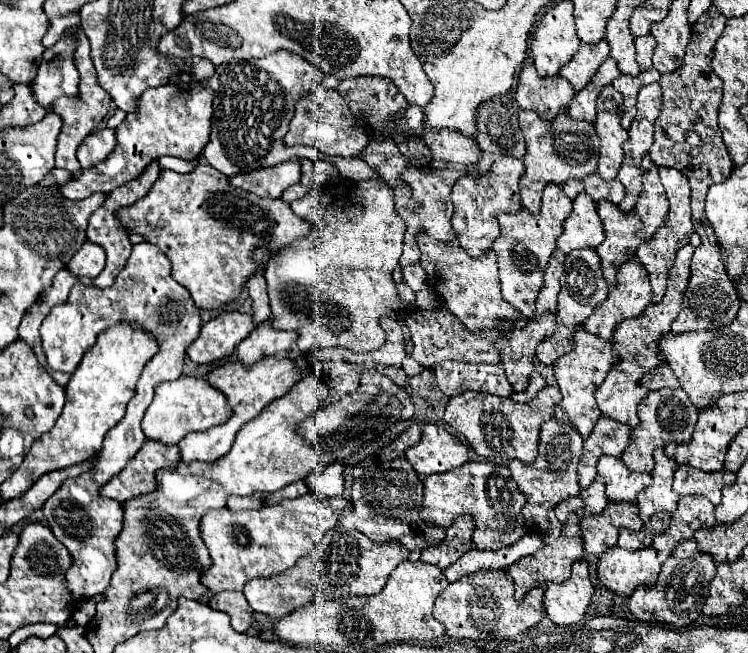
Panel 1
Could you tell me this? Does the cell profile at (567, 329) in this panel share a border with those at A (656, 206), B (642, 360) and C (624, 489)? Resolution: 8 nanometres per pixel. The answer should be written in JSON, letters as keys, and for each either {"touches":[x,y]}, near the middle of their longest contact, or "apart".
{"A":{"touches":[601,268]},"B":"apart","C":"apart"}

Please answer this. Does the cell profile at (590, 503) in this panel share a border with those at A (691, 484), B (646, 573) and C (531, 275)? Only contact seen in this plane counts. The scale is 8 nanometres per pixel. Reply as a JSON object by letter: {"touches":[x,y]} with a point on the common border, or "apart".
{"A":"apart","B":"apart","C":"apart"}

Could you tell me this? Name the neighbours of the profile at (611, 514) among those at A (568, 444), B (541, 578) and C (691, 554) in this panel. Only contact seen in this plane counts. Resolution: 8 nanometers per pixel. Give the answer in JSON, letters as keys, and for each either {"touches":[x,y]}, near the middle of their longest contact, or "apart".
{"A":"apart","B":{"touches":[581,535]},"C":"apart"}

